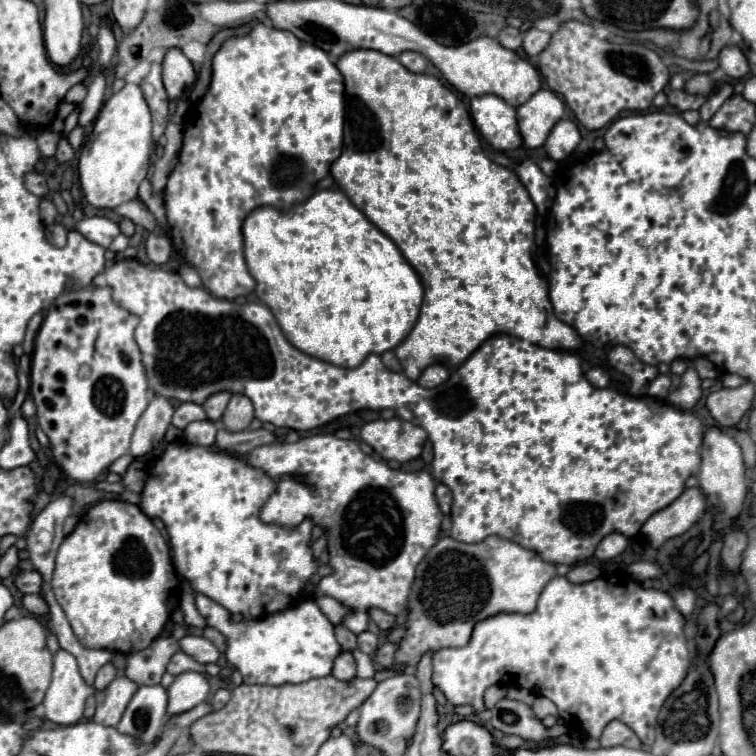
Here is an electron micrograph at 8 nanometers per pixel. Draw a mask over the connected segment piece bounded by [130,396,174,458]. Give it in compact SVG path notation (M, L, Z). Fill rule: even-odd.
M152 396L148 408L144 410L144 414L140 416L136 430L132 434L132 444L130 444L130 454L134 458L146 456L150 454L156 446L160 446L160 442L164 440L166 428L170 426L174 408L170 406L170 402L162 396Z

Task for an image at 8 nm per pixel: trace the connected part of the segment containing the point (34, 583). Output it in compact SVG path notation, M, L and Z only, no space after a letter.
M20 572L16 576L16 588L22 594L40 594L42 592L42 576L38 572Z

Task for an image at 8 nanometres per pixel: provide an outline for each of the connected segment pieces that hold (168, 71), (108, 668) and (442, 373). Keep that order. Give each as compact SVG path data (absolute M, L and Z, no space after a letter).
M168 48L162 68L164 68L162 80L164 80L164 88L170 96L170 100L180 98L182 92L188 86L192 86L196 80L196 70L180 48Z
M104 664L104 668L100 668L100 672L98 672L98 676L96 676L94 688L96 688L96 690L104 690L114 678L116 678L116 668L114 668L114 664Z
M432 364L432 366L428 366L428 368L420 374L418 384L420 384L422 388L436 388L436 386L442 384L446 378L448 378L448 370L446 370L444 366L440 366L440 364Z

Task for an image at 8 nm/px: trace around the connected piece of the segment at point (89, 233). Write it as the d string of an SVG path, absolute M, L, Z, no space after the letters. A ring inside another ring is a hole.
M92 216L92 218L82 218L78 224L72 226L76 232L80 232L86 240L94 242L94 244L100 244L102 248L108 248L108 244L120 234L118 230L118 224L112 222L110 218L98 218L98 216Z

